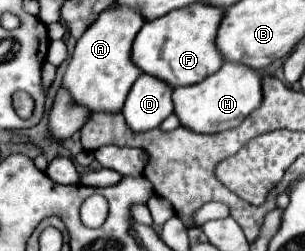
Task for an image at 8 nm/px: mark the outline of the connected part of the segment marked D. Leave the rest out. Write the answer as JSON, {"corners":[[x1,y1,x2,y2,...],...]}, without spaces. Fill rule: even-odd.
{"corners":[[143,73,131,87,121,111,129,129,135,133,157,129,173,113,171,93,167,83]]}

